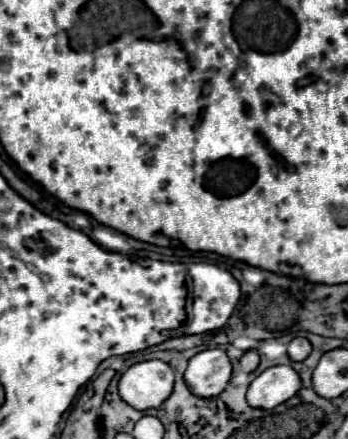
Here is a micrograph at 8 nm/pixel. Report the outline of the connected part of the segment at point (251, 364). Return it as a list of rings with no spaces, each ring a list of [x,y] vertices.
[[[252,349],[252,351],[246,351],[244,355],[242,355],[242,359],[240,359],[240,367],[242,367],[242,371],[246,371],[246,373],[252,373],[256,367],[258,367],[258,363],[260,363],[260,357],[258,357],[258,353]]]

